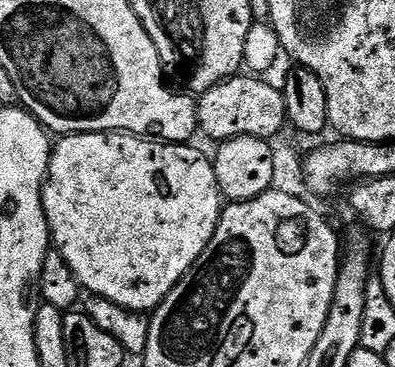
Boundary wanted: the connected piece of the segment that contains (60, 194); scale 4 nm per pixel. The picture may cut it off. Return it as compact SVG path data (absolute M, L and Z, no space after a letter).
M125 132L68 134L59 137L53 143L50 167L46 173L46 182L42 185L42 203L50 225L53 249L58 250L60 256L64 256L64 260L68 260L68 268L72 268L79 287L83 291L91 290L89 293L93 297L107 298L114 304L120 304L129 310L152 312L165 300L168 292L172 292L172 288L188 272L188 268L192 268L192 264L196 264L200 252L204 252L204 248L208 248L208 240L212 240L212 236L216 232L224 209L224 199L221 190L218 189L213 161L209 157L205 158L200 151L193 150L192 147L193 145L190 144L171 144Z

